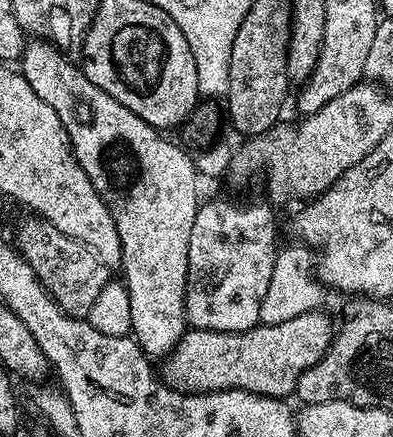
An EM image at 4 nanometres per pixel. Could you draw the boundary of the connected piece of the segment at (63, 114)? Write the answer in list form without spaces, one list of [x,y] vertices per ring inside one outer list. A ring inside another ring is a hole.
[[[32,40],[24,47],[23,54],[18,59],[18,70],[23,74],[26,83],[30,84],[38,94],[39,99],[44,100],[54,112],[58,114],[59,120],[65,126],[65,130],[69,136],[69,142],[72,150],[76,154],[78,164],[82,166],[82,171],[86,172],[86,176],[90,178],[91,184],[97,189],[102,200],[110,208],[110,216],[114,216],[114,224],[118,224],[118,238],[122,240],[123,260],[121,262],[122,281],[128,288],[130,296],[130,320],[132,321],[131,337],[135,338],[136,343],[144,349],[145,354],[149,356],[166,356],[180,342],[186,327],[188,326],[188,317],[186,316],[186,304],[184,303],[184,293],[186,292],[186,284],[188,283],[188,253],[190,252],[190,228],[194,228],[194,220],[196,219],[196,211],[198,209],[198,201],[196,202],[196,178],[198,179],[198,171],[193,155],[187,154],[182,147],[176,142],[171,142],[168,138],[163,138],[161,131],[157,127],[146,124],[146,120],[142,120],[134,112],[130,112],[130,108],[126,108],[122,104],[118,104],[118,100],[114,100],[114,96],[110,96],[106,92],[102,92],[102,88],[98,88],[98,84],[94,84],[86,77],[83,69],[79,65],[76,66],[71,62],[69,55],[61,50],[59,46],[53,46],[51,42],[43,40]]]

